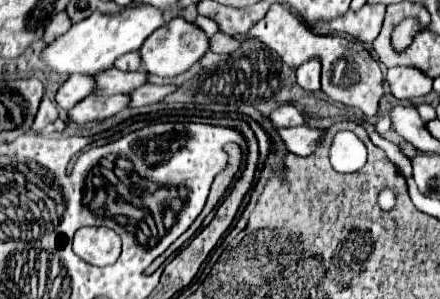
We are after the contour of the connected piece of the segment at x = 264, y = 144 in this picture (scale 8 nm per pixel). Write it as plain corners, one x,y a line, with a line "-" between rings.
255,123
254,132
257,136
257,143
259,143
259,153
260,153
260,169
263,166
263,163
267,159
267,153
269,153
269,147
271,147
271,139
269,135

